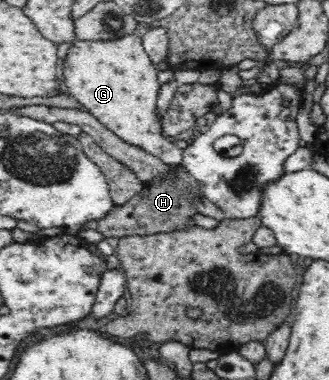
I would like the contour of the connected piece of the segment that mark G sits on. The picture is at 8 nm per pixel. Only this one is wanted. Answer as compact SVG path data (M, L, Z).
M130 33L115 39L73 41L61 72L68 94L118 137L141 146L169 165L181 164L183 150L161 133L160 116L155 113L160 90L156 79L158 68L151 63L142 37Z

